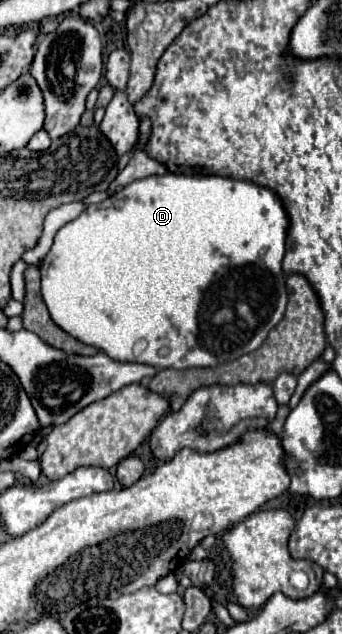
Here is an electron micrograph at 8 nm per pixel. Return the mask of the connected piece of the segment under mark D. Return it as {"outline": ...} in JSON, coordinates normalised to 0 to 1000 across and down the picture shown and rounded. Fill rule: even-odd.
{"outline":[[[482,274],[482,278],[436,278],[424,284],[401,284],[377,293],[365,293],[354,303],[319,309],[313,315],[289,322],[260,322],[249,334],[196,350],[173,366],[161,369],[161,382],[143,394],[143,401],[120,410],[120,467],[137,479],[149,505],[190,521],[202,530],[237,536],[243,543],[278,546],[301,552],[319,565],[342,571],[406,571],[453,577],[459,584],[477,580],[605,580],[605,577],[640,577],[652,571],[675,571],[711,558],[728,558],[763,546],[775,530],[792,517],[804,517],[839,483],[839,454],[833,454],[833,435],[822,426],[822,413],[833,404],[833,372],[845,360],[845,344],[827,331],[827,322],[816,309],[787,300],[763,297],[757,290],[716,287],[716,284],[681,284],[681,281],[646,281],[646,278],[541,278],[541,274]],[[401,543],[418,543],[418,552],[401,552]]]}

